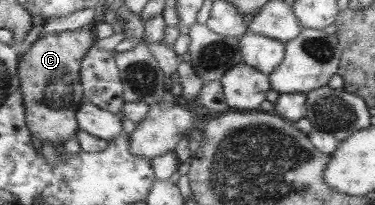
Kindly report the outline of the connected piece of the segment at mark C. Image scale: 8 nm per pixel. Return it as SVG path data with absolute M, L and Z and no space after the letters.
M86 24L80 28L62 31L61 33L44 33L40 35L32 46L21 56L19 77L21 80L21 92L25 102L25 117L28 128L33 136L40 142L47 141L53 144L56 150L62 148L62 144L75 134L81 132L81 125L77 119L78 109L86 102L85 90L80 82L80 60L84 60L90 47L95 45L92 36L92 25Z

